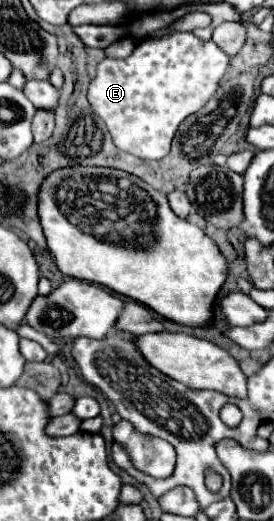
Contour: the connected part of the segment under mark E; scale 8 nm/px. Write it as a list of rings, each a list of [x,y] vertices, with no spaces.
[[[191,32],[141,40],[129,58],[106,58],[99,63],[87,100],[109,128],[119,150],[143,160],[161,160],[169,154],[179,124],[217,92],[217,84],[221,84],[231,61],[212,40],[201,40]]]

